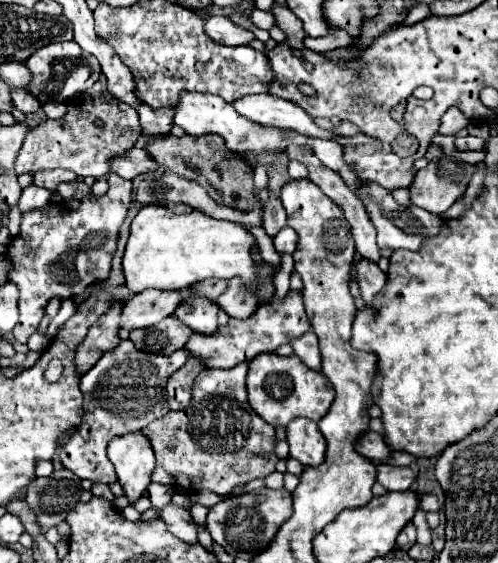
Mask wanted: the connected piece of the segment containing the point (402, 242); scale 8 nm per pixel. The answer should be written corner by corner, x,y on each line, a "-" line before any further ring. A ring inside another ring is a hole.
367,182
367,188
361,190
361,200
367,208
367,214
373,222
373,226
377,228
377,244
379,248
391,248
391,250
399,250
399,248
407,248
407,250
417,250
423,244
423,238
431,238
439,234
439,228
443,224
443,220
427,210
421,210
417,206
399,206
391,192
387,192
385,188
381,188
375,182
-
401,220
401,224
399,224

